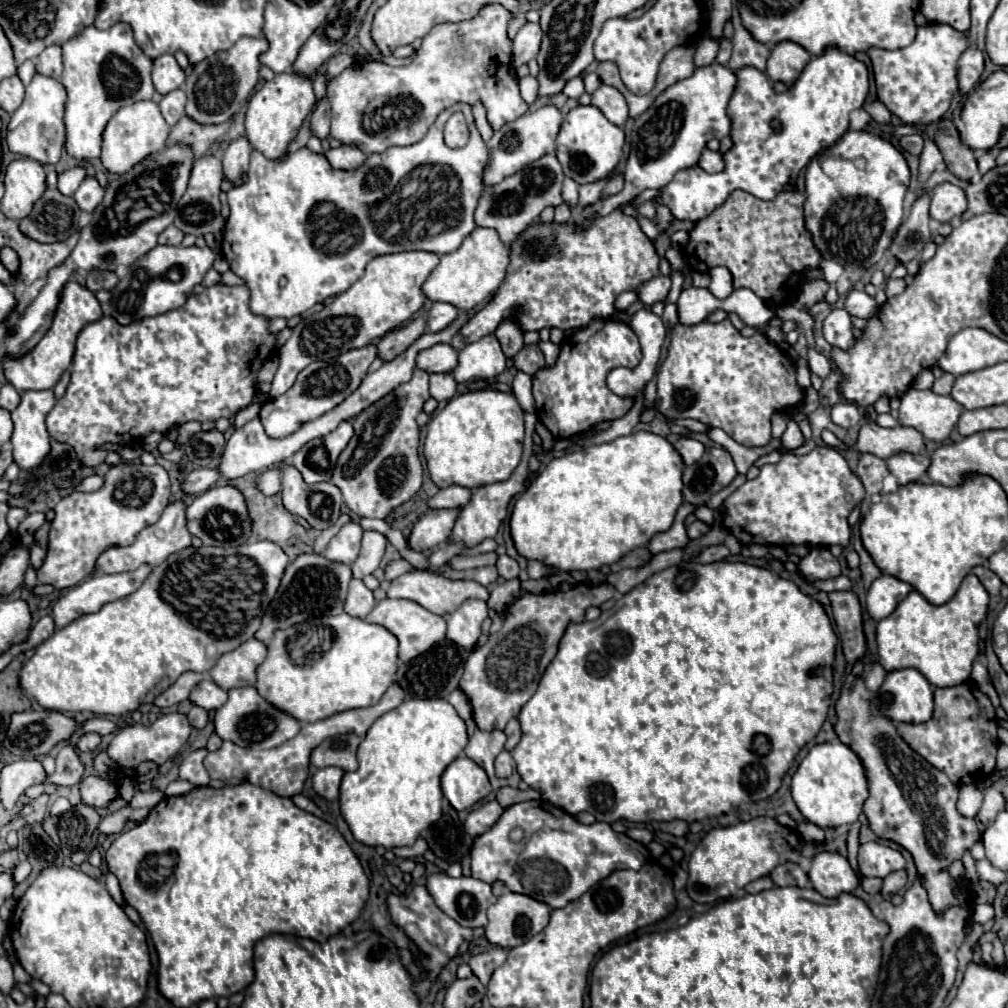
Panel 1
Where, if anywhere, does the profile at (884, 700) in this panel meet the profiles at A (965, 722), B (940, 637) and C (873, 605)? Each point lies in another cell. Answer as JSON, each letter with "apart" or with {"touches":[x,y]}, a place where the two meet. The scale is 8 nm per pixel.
{"A":{"touches":[923,721]},"B":{"touches":[917,670]},"C":"apart"}

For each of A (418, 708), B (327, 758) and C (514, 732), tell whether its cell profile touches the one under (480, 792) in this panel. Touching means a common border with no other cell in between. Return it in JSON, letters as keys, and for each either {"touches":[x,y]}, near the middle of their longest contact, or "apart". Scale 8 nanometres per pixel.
{"A":{"touches":[441,775]},"B":"apart","C":"apart"}

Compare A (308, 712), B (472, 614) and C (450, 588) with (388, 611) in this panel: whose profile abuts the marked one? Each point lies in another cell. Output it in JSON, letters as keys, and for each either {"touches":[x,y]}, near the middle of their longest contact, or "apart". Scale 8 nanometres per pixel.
{"A":{"touches":[387,630]},"B":{"touches":[446,627]},"C":{"touches":[416,602]}}

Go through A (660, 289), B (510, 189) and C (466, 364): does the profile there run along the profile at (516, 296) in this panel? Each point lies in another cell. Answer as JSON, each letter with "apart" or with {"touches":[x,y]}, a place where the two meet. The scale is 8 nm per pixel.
{"A":{"touches":[648,280]},"B":{"touches":[526,226]},"C":{"touches":[476,340]}}

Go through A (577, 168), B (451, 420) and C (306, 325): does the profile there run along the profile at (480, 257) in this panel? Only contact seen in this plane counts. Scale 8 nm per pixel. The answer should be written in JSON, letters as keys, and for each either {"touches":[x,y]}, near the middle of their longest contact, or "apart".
{"A":"apart","B":"apart","C":{"touches":[427,277]}}

